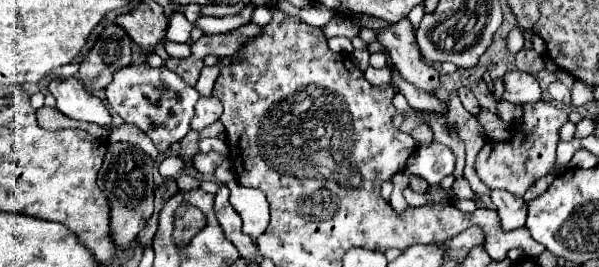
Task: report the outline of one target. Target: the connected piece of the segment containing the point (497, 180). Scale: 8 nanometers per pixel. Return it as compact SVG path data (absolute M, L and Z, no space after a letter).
M534 102L524 106L522 124L516 126L516 132L506 142L492 142L486 140L484 148L476 156L476 172L480 180L490 188L502 188L512 194L522 196L536 180L546 174L560 174L564 168L556 164L556 144L558 144L558 130L568 122L568 114L556 108L550 102Z

